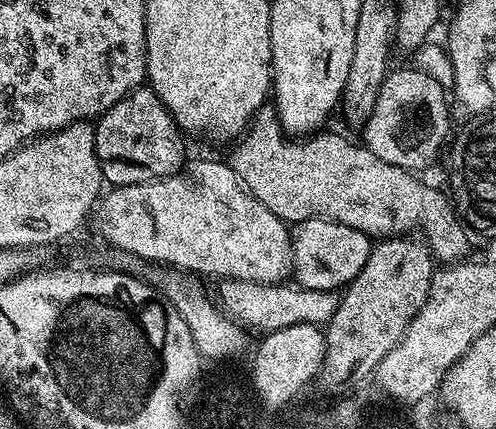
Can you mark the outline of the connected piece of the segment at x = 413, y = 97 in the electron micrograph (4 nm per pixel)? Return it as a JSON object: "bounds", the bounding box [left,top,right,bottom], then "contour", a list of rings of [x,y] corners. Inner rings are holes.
{"bounds":[361,68,452,171],"contour":[[[408,68],[408,70],[392,69],[384,78],[377,100],[373,104],[373,110],[367,123],[361,127],[363,134],[362,141],[369,152],[385,164],[393,164],[402,170],[414,171],[415,166],[427,166],[439,154],[439,149],[443,146],[443,141],[447,138],[447,133],[451,130],[452,107],[447,107],[449,94],[443,91],[443,86],[436,79],[434,73],[427,74],[424,70]],[[407,110],[412,110],[415,114],[423,117],[423,134],[403,134],[399,142],[407,150],[395,150],[390,154],[387,151],[387,134],[395,130],[395,122],[403,122],[407,118]]]}

